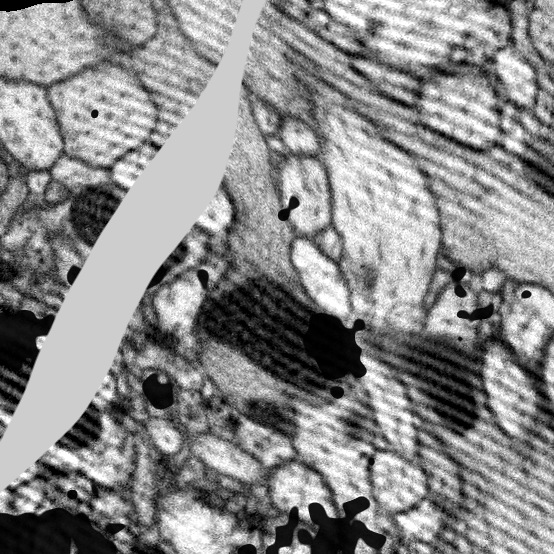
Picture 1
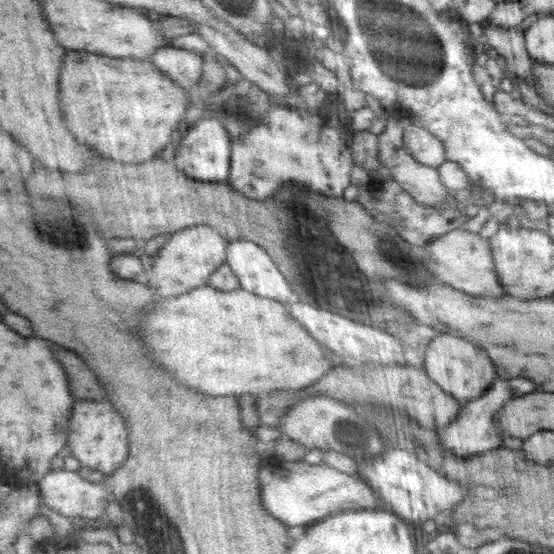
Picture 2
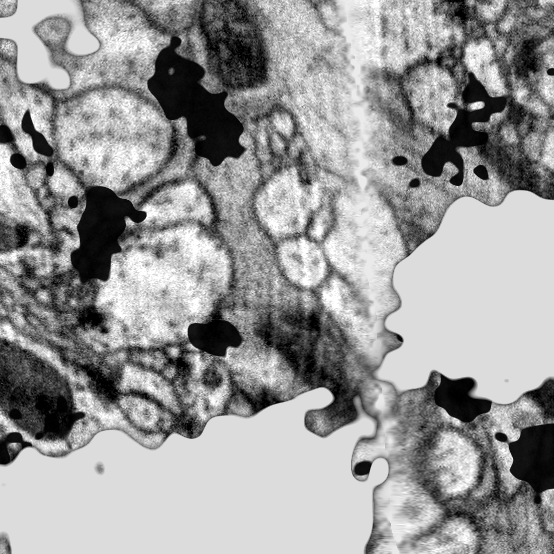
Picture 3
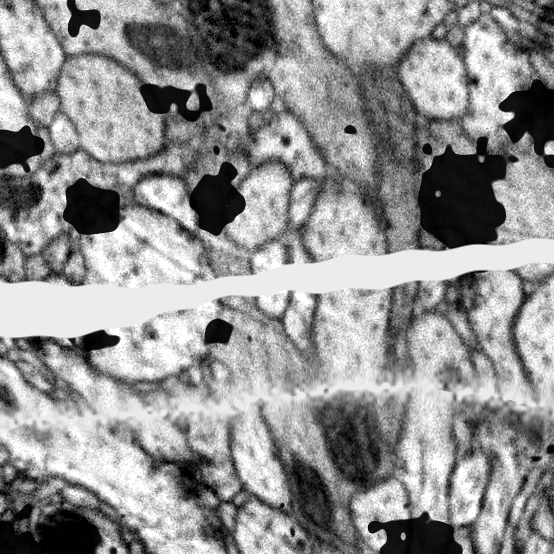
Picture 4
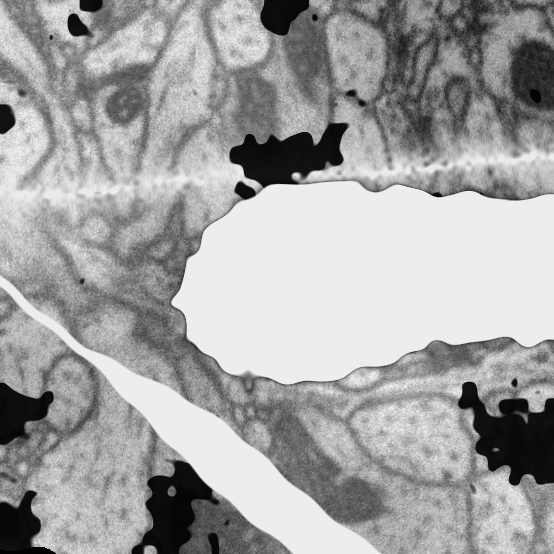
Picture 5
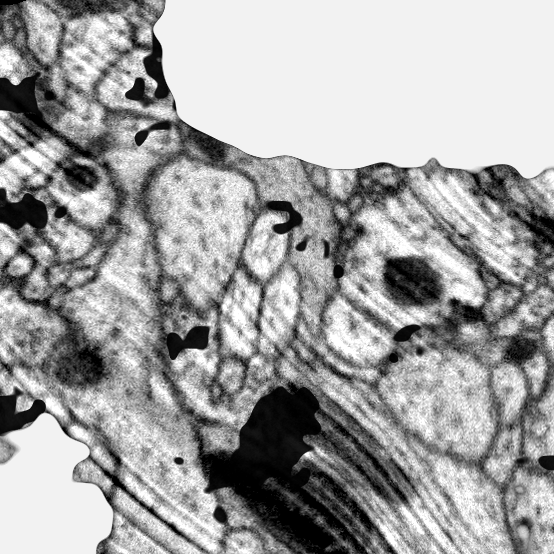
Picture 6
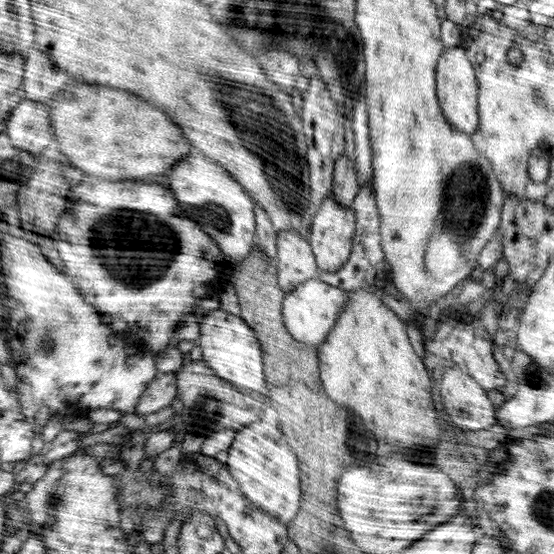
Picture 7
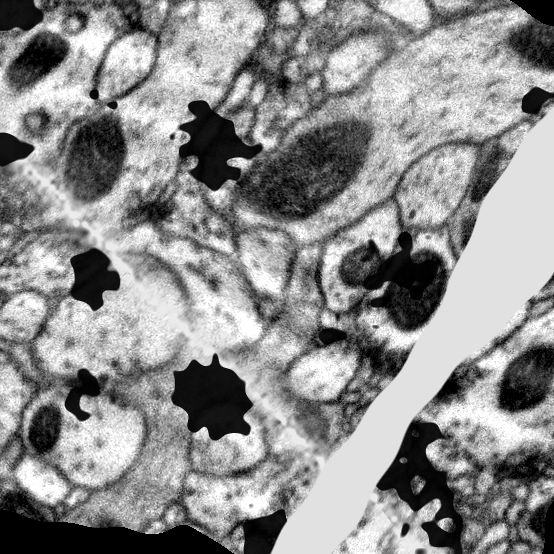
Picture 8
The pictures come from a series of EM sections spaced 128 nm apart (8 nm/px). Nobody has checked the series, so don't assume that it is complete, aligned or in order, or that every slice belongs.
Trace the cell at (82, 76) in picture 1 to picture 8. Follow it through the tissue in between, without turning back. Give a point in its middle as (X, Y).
(436, 187)

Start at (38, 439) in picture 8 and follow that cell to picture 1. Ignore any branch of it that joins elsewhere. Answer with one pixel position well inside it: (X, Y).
(398, 484)

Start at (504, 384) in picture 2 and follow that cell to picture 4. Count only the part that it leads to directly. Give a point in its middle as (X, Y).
(467, 483)

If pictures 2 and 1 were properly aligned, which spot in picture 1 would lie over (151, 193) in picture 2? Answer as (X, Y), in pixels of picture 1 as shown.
(235, 159)

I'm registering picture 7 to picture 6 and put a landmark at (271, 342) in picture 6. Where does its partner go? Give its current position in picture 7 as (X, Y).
(298, 226)

